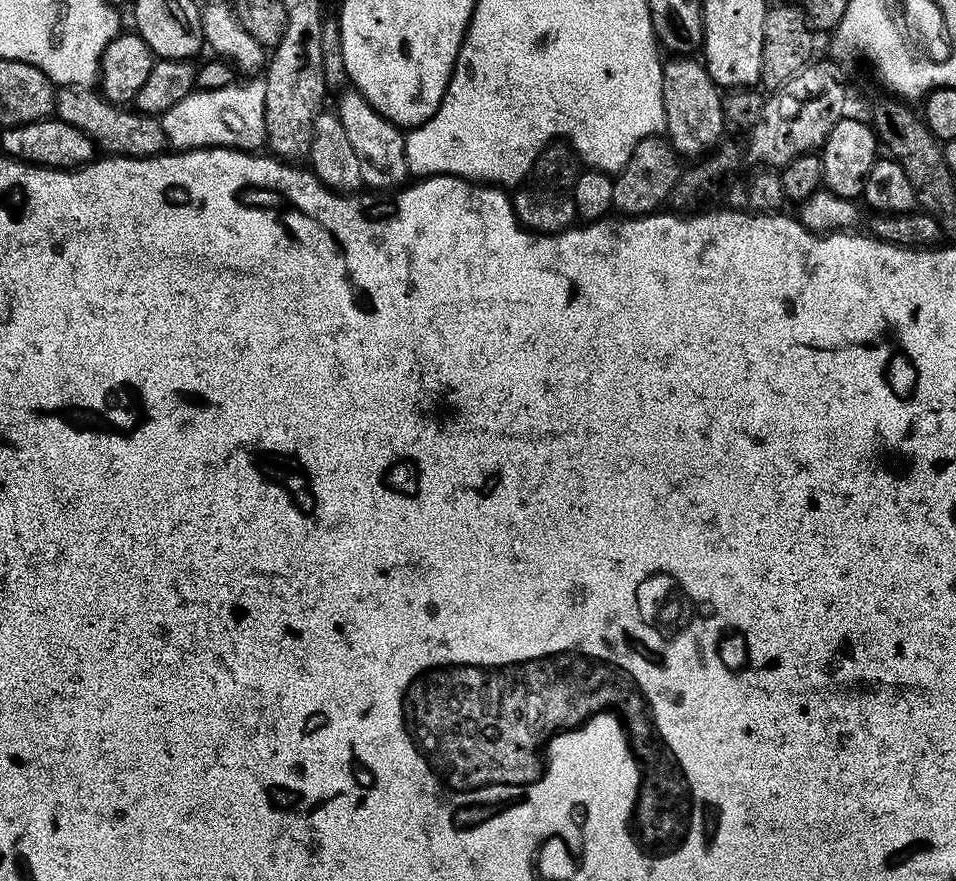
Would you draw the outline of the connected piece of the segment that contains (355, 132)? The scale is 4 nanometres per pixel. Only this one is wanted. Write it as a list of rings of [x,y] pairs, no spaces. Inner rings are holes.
[[[344,90],[339,96],[340,108],[337,107],[335,113],[350,137],[350,146],[354,146],[354,154],[358,154],[358,167],[362,169],[364,188],[399,189],[410,176],[404,141],[405,129],[387,120],[361,92]]]

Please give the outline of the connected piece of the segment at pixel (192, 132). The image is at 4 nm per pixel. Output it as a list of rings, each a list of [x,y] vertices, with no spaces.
[[[260,78],[245,80],[248,80],[245,84],[235,82],[222,86],[220,89],[194,90],[189,96],[182,98],[182,102],[170,106],[170,110],[166,110],[164,115],[159,117],[168,144],[176,150],[190,148],[263,149],[268,138],[266,134],[266,86]]]

